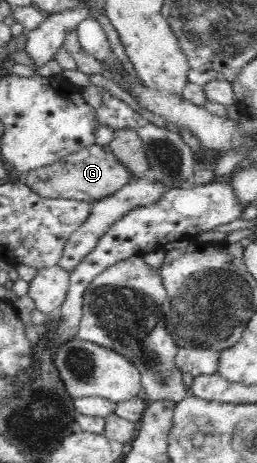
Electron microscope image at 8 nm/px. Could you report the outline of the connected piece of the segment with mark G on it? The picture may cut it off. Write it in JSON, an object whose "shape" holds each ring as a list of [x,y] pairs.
{"shape":[[[92,144],[75,154],[66,156],[61,162],[50,164],[48,167],[36,168],[28,173],[25,184],[44,198],[73,199],[95,203],[112,197],[117,191],[131,183],[132,178],[129,169],[118,160],[109,144],[105,146]]]}

